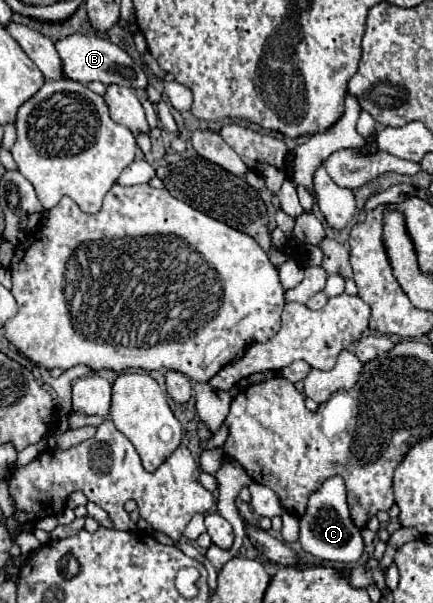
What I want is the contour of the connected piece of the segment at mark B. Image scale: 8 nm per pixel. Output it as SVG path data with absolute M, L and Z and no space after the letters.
M71 34L55 42L57 54L61 58L61 70L63 76L69 80L77 82L103 82L107 84L119 84L119 86L129 86L129 88L147 88L147 76L141 66L133 62L133 58L119 48L117 44L99 38L99 36L85 36L85 34Z

